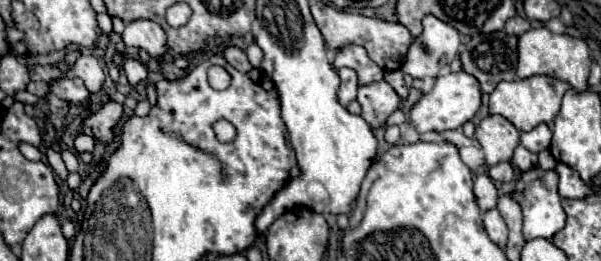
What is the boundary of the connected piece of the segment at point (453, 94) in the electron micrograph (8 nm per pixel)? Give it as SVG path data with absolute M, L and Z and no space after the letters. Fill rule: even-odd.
M463 70L461 72L449 72L445 76L439 76L433 90L423 94L413 104L413 108L409 112L409 120L419 134L425 134L431 130L445 132L445 130L461 128L467 120L471 120L477 114L479 108L481 108L481 92L479 92L477 80L473 80L473 76L469 76Z

